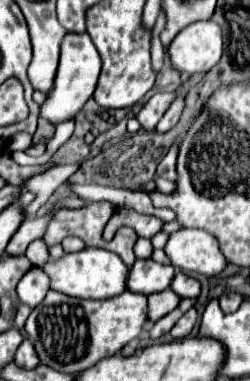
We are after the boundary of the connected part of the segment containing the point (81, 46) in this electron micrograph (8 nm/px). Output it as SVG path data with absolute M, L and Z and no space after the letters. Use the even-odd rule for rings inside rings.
M67 33L61 43L61 59L59 59L53 89L49 91L47 99L41 105L41 117L47 119L51 125L59 125L63 121L73 119L83 109L87 99L93 95L99 73L101 73L101 57L99 57L91 37L87 33L81 33L81 35Z

